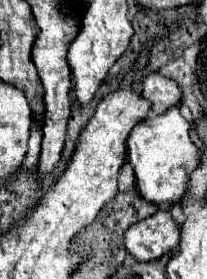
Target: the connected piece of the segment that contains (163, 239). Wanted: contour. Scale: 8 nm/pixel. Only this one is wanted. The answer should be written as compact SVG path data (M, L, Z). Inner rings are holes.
M157 211L155 215L131 225L125 233L125 247L137 261L157 261L177 249L179 225L169 211Z

